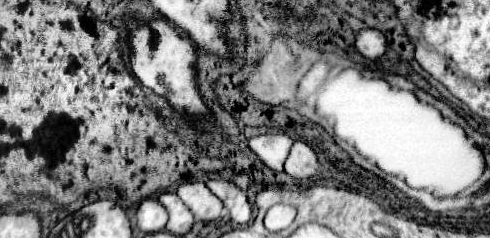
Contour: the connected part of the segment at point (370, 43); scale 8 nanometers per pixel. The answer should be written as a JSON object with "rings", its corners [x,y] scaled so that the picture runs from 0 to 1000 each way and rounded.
{"rings":[[[747,113],[727,147],[727,206],[747,248],[776,248],[788,223],[792,181],[788,181],[788,155],[776,130]]]}

